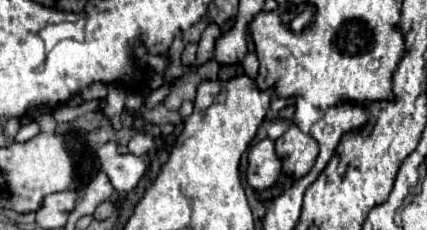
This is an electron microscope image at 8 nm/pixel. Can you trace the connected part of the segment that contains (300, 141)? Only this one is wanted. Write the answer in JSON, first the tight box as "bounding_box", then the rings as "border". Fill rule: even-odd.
{"bounding_box":[275,123,319,179],"border":[[[295,123],[275,141],[275,153],[283,163],[283,173],[299,179],[309,173],[315,157],[319,153],[319,145],[311,135],[305,135]]]}

